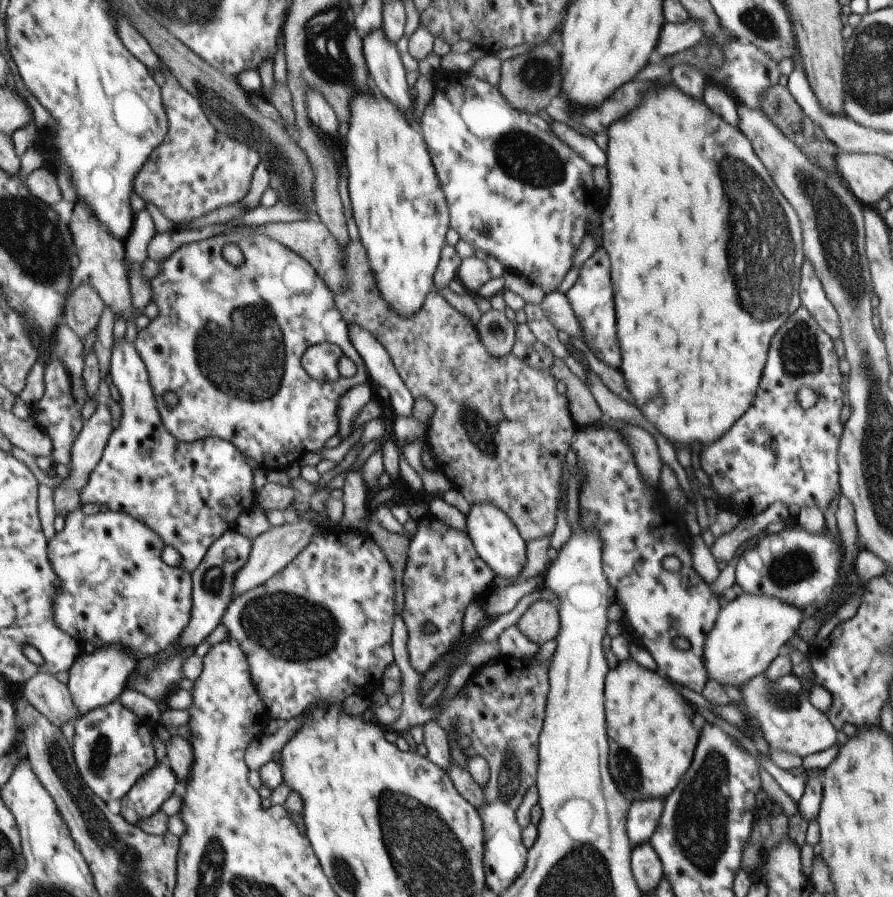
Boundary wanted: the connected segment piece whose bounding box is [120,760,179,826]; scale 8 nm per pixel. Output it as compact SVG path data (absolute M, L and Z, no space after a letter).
M158 761L124 795L120 814L130 824L137 826L140 819L160 811L162 803L174 796L178 781L168 762Z

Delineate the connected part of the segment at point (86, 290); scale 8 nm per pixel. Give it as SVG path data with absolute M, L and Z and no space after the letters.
M82 285L72 291L65 304L66 315L63 318L68 328L84 341L98 326L104 305L94 288Z

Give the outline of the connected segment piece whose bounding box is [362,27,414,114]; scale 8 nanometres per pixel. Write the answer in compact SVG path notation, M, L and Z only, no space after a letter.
M380 27L369 32L363 39L363 53L370 81L380 94L391 100L404 114L413 107L413 96L406 82L406 69L400 58L397 46L385 37L385 30Z

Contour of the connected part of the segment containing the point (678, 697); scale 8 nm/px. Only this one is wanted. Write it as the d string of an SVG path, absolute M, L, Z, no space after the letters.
M634 659L620 662L616 668L612 668L606 676L604 684L604 698L606 698L606 730L608 730L608 742L610 742L610 772L616 780L616 786L624 796L628 796L628 802L642 800L642 798L660 798L668 796L684 772L690 768L692 756L696 750L697 742L701 736L702 726L706 720L691 702L686 702L682 694L656 671L642 667Z

